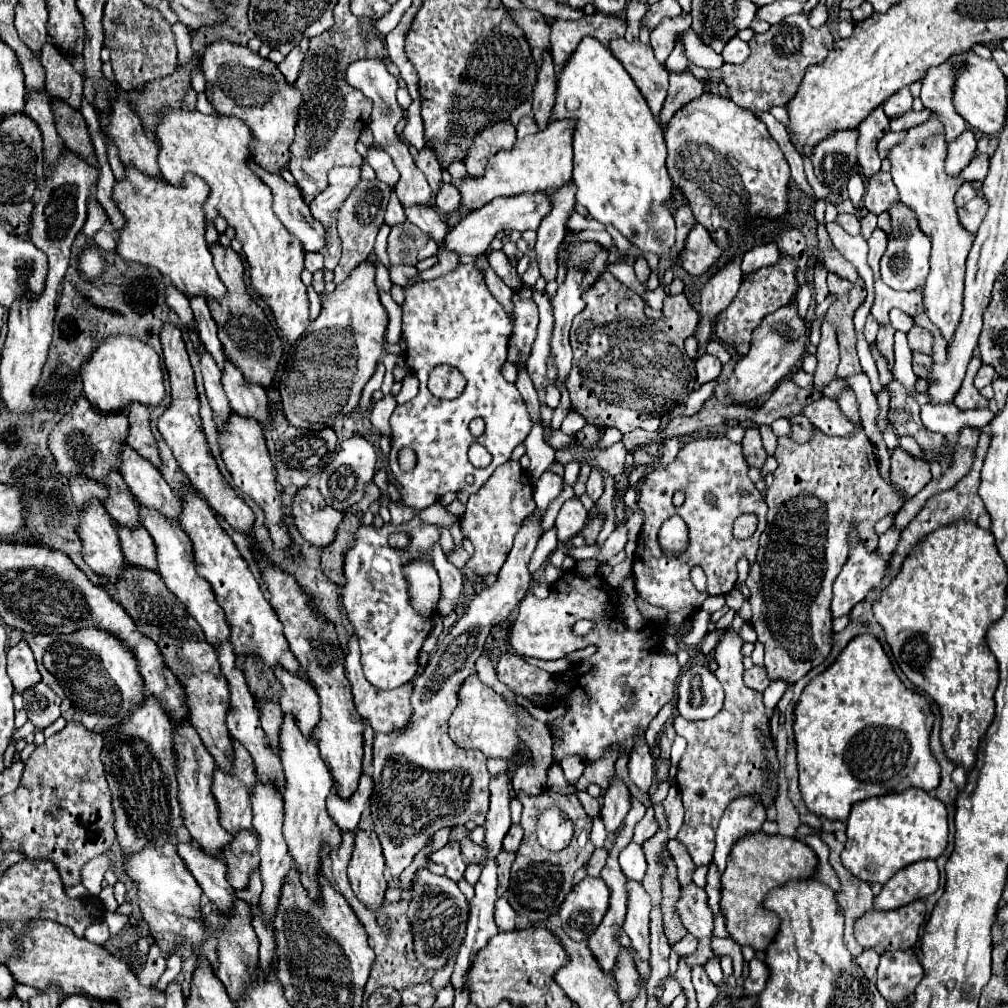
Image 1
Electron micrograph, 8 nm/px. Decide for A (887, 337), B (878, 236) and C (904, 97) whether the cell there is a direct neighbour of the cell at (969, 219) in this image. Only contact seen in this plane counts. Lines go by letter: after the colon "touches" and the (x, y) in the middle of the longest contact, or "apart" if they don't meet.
A: apart
B: apart
C: apart

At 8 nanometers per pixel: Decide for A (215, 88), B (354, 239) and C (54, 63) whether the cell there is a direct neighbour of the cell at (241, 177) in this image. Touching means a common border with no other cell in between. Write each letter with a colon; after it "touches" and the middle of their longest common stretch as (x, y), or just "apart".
A: touches (245, 124)
B: apart
C: apart

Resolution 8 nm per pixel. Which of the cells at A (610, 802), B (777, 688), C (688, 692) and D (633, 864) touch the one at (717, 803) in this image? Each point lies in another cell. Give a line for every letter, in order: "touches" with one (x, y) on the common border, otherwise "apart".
A: apart
B: touches (763, 704)
C: touches (717, 713)
D: apart

